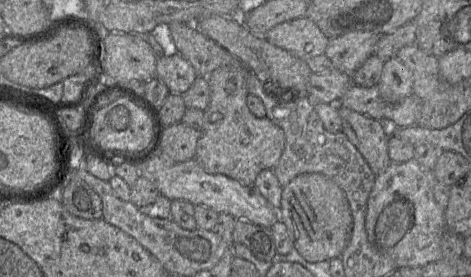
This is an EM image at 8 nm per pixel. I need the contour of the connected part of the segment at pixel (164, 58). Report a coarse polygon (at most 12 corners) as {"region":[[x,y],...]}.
{"region":[[176,51],[158,56],[156,78],[185,93],[197,77]]}

